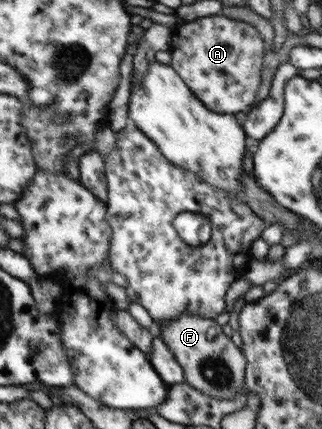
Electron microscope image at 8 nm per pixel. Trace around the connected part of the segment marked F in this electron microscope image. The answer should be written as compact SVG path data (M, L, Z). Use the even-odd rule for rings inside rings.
M183 312L179 318L171 320L169 324L160 324L160 330L154 327L154 331L174 353L177 363L183 368L186 383L190 387L202 393L202 395L218 399L218 401L234 399L238 393L243 392L247 360L241 349L234 345L228 330L218 324L215 319L204 319L197 314Z

